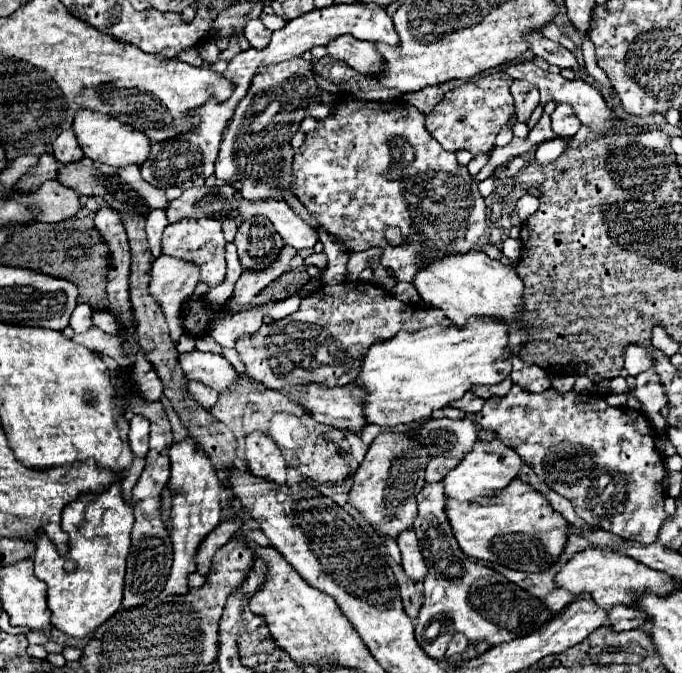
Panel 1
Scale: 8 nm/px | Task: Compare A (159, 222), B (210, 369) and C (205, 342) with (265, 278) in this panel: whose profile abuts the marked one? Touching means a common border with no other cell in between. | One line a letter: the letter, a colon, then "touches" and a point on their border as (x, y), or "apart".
A: apart
B: apart
C: apart

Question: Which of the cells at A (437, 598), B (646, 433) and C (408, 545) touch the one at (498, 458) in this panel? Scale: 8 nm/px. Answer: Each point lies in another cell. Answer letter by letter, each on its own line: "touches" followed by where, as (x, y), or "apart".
A: touches (443, 489)
B: touches (512, 449)
C: apart

